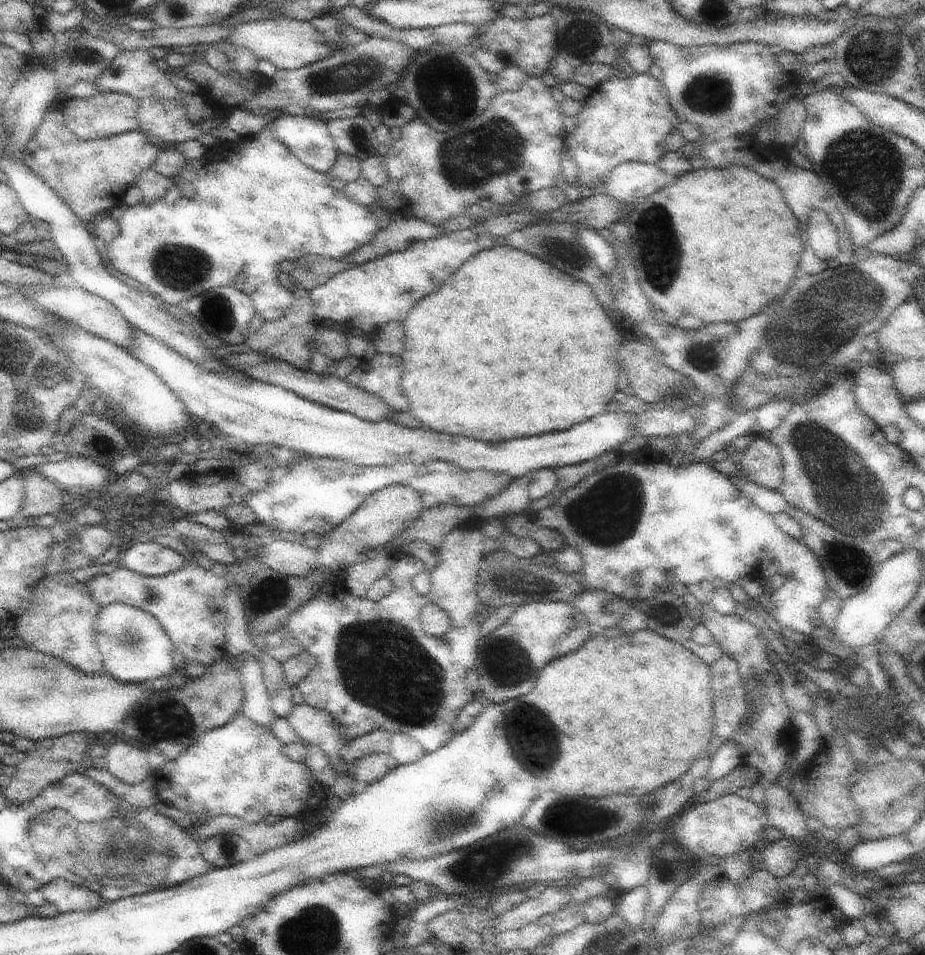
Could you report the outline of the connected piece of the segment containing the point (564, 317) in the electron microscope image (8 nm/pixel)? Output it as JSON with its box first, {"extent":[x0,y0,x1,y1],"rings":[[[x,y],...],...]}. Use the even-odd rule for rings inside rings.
{"extent":[401,245,621,443],"rings":[[[494,245],[490,249],[481,249],[476,256],[467,260],[454,272],[436,292],[419,300],[403,323],[405,347],[401,357],[405,369],[401,378],[402,390],[411,404],[410,414],[429,429],[439,433],[497,443],[520,437],[528,438],[556,431],[567,431],[577,424],[605,413],[608,402],[618,391],[616,378],[621,368],[619,353],[621,338],[592,287],[575,276],[562,272],[547,261],[542,261],[510,245]]]}

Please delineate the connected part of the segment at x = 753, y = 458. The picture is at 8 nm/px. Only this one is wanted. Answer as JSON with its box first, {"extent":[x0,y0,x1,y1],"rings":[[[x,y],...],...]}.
{"extent":[740,434,784,491],"rings":[[[763,434],[753,435],[740,469],[750,482],[770,490],[778,491],[784,482],[784,459],[780,449]]]}

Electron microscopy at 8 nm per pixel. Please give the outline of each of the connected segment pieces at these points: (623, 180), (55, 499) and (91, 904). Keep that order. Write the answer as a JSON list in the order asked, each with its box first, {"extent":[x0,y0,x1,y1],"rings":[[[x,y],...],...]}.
[{"extent":[600,161,664,206],"rings":[[[628,161],[611,170],[600,191],[619,203],[632,206],[637,199],[663,189],[664,184],[664,172],[660,170],[660,166],[658,168],[658,165]]]},{"extent":[20,469,64,519],"rings":[[[31,469],[23,470],[22,476],[24,479],[24,502],[20,512],[20,518],[30,518],[30,516],[39,519],[44,515],[56,515],[58,510],[64,508],[62,501],[63,490],[50,477],[43,475],[41,472]]]},{"extent":[41,877,103,913],"rings":[[[62,877],[52,880],[41,888],[45,902],[50,902],[60,913],[93,911],[99,909],[103,898],[88,887],[74,884]]]}]

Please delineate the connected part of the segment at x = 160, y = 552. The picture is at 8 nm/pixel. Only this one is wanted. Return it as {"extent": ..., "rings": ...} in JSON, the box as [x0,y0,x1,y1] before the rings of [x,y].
{"extent":[122,538,185,577],"rings":[[[136,538],[133,545],[130,548],[124,548],[122,553],[122,565],[134,572],[153,577],[178,572],[185,564],[184,557],[176,550],[167,548],[147,538]]]}

